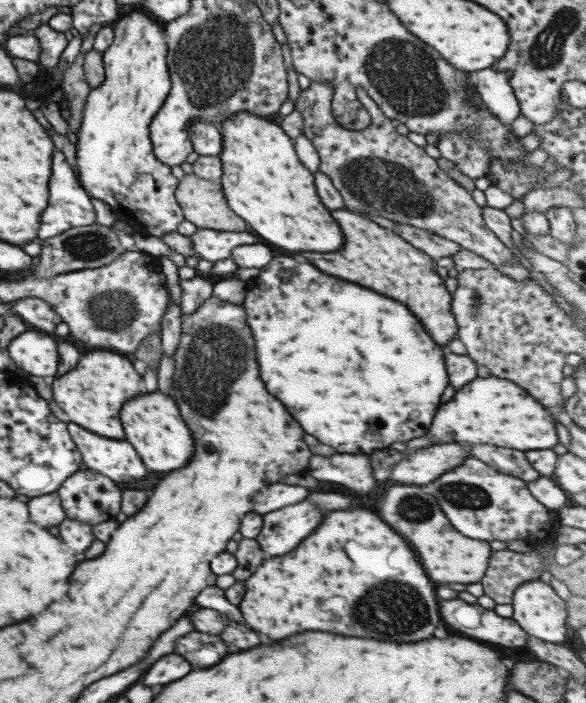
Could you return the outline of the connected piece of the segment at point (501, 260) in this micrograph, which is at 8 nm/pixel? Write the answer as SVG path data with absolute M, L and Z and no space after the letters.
M311 81L306 89L300 90L294 100L294 110L302 118L302 135L311 141L317 151L318 171L330 178L335 190L341 195L344 208L358 214L381 216L398 224L425 230L457 243L465 250L471 250L477 256L491 262L491 266L515 262L515 256L511 251L485 226L482 208L471 199L469 192L445 175L445 172L437 167L435 159L427 156L421 147L411 143L405 135L399 135L394 129L395 123L382 113L362 88L357 87L354 91L358 101L370 116L369 126L363 130L347 130L336 123L330 110L333 87L327 81Z

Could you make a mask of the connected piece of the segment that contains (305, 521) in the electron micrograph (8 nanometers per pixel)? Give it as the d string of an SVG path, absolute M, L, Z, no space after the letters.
M309 502L263 514L263 528L255 540L267 556L281 556L293 550L311 532L323 514L323 510L313 508Z

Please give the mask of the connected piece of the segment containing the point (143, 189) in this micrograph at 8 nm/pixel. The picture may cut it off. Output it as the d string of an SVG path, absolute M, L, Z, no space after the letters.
M131 11L124 16L118 17L113 23L110 24L113 32L112 43L105 49L102 54L102 65L104 68L103 82L97 88L91 88L87 98L84 102L82 110L82 118L79 130L76 134L76 164L77 170L80 174L79 184L86 190L89 198L93 197L97 200L102 200L105 204L111 207L111 212L115 219L120 218L127 225L133 228L134 231L151 235L160 238L166 232L173 232L176 230L177 225L184 219L180 205L174 197L174 192L178 183L177 178L173 177L169 171L169 167L158 161L152 151L152 144L148 137L148 126L153 115L159 110L159 107L163 104L165 97L169 94L170 78L165 63L165 55L167 55L166 40L164 35L164 25L159 24L156 20L153 20L147 13L140 11Z

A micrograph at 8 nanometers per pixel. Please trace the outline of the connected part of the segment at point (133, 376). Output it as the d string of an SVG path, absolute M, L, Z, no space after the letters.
M92 349L81 355L79 362L65 374L48 380L53 393L52 400L65 412L68 420L86 431L107 438L121 440L123 428L117 412L121 404L137 396L141 390L141 376L133 369L132 363L123 354L105 349Z

